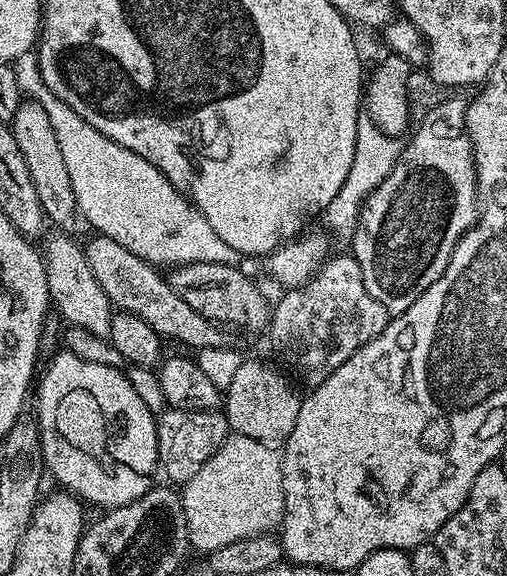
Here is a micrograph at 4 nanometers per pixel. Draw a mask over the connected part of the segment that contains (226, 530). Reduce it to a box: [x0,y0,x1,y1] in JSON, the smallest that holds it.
[182,434,283,551]

